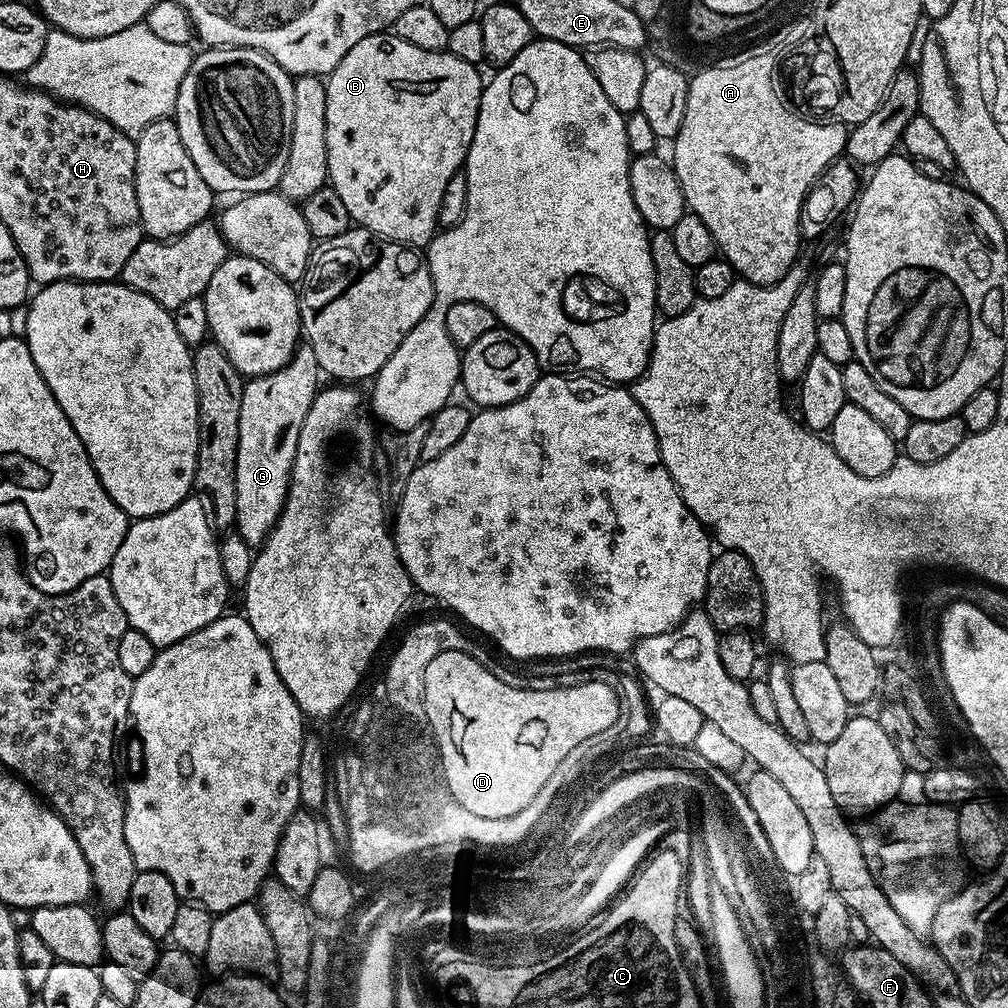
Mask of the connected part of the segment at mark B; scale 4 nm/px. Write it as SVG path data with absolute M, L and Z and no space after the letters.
M391 31L375 32L373 36L362 38L338 62L334 71L326 77L324 89L326 90L326 156L328 158L328 178L330 187L338 190L338 198L350 214L350 218L361 228L367 228L375 236L382 236L386 240L394 240L397 244L405 246L426 246L432 241L432 237L438 231L436 219L438 218L438 206L442 206L442 194L446 190L446 182L454 178L456 172L464 167L464 161L468 158L470 142L474 138L476 119L480 109L480 94L482 91L482 79L478 73L477 65L470 62L462 62L462 58L452 55L445 50L431 52L422 50L422 46L414 46L398 38Z

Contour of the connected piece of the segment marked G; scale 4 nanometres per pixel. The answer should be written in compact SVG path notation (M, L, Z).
M304 342L297 347L286 366L265 376L253 376L244 385L242 418L238 418L234 528L250 545L259 546L267 540L284 509L298 434L302 430L302 422L306 422L306 414L321 384L322 373L318 358L314 358L314 350Z

